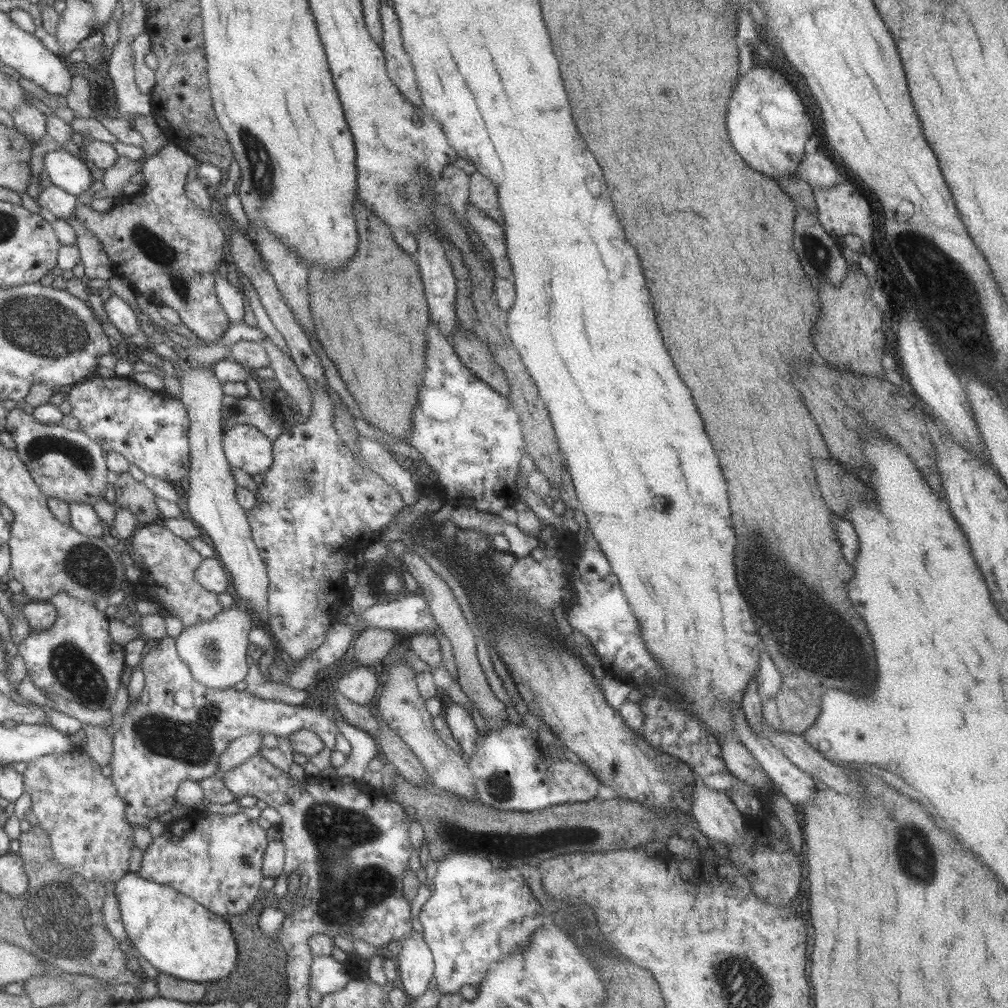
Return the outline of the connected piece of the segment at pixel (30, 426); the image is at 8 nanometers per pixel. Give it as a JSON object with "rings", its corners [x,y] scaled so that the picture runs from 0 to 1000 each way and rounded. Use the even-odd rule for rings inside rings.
{"rings":[[[17,401],[7,410],[5,427],[9,429],[16,439],[16,448],[26,460],[28,469],[33,472],[40,487],[48,494],[58,494],[64,498],[89,500],[91,503],[99,494],[104,494],[105,482],[112,478],[112,471],[105,462],[106,452],[101,443],[89,435],[81,426],[69,427],[60,422],[45,422],[38,419],[33,411],[27,411],[22,402]]]}

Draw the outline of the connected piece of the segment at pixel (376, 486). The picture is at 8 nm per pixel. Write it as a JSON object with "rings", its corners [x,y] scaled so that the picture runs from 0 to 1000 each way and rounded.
{"rings":[[[230,216],[229,226],[228,253],[230,258],[232,258],[232,261],[235,263],[235,269],[237,272],[240,271],[247,275],[247,278],[252,283],[252,286],[255,288],[257,297],[259,298],[261,305],[264,307],[267,315],[275,327],[281,331],[284,341],[286,345],[288,345],[290,357],[294,360],[295,366],[302,372],[302,375],[308,382],[311,393],[311,409],[309,409],[309,413],[304,415],[302,421],[296,421],[296,425],[294,425],[294,427],[288,427],[286,430],[278,431],[278,433],[271,438],[272,458],[270,458],[270,462],[262,468],[262,478],[252,483],[254,500],[252,500],[252,503],[245,507],[245,514],[250,526],[250,535],[252,536],[257,549],[260,551],[260,556],[265,562],[265,570],[267,573],[266,609],[268,609],[269,612],[266,619],[268,619],[270,629],[272,629],[272,633],[274,633],[277,641],[280,645],[282,645],[284,651],[286,651],[289,655],[300,655],[301,653],[308,651],[309,647],[311,648],[316,641],[319,641],[325,624],[329,621],[329,618],[333,617],[333,613],[335,613],[336,608],[338,607],[339,600],[348,594],[348,586],[346,585],[342,575],[343,572],[341,570],[345,566],[345,563],[343,563],[345,554],[347,554],[347,552],[353,552],[353,550],[361,547],[361,544],[370,539],[378,530],[378,527],[383,525],[391,513],[400,506],[399,504],[401,502],[401,498],[398,491],[391,484],[389,484],[389,482],[386,482],[379,474],[377,474],[377,471],[373,471],[369,466],[367,466],[367,464],[359,463],[359,461],[357,461],[357,457],[351,453],[351,449],[347,447],[347,444],[345,444],[341,440],[341,438],[337,435],[335,428],[330,422],[332,400],[321,386],[321,381],[324,381],[324,378],[321,372],[321,365],[317,360],[317,354],[313,352],[313,347],[310,342],[308,342],[308,336],[306,336],[306,333],[302,330],[301,325],[297,323],[296,318],[293,316],[292,311],[288,308],[288,306],[286,306],[284,299],[281,297],[280,291],[276,288],[272,275],[263,267],[263,263],[259,256],[260,253],[258,252],[250,233],[237,227],[232,222]]]}

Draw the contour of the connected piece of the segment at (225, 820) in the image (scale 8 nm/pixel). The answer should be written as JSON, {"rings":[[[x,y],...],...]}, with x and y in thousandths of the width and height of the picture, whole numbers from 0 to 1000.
{"rings":[[[207,806],[202,812],[194,813],[188,810],[187,813],[175,813],[166,817],[159,829],[153,829],[151,836],[142,845],[141,860],[137,864],[143,871],[170,879],[178,886],[190,890],[216,909],[229,910],[244,905],[258,885],[261,870],[261,849],[267,831],[264,824],[256,818],[256,813],[248,813],[244,808],[219,809]]]}

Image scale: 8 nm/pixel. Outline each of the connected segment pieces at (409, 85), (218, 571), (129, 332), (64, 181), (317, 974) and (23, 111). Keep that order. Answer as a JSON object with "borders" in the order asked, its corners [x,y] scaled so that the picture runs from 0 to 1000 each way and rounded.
{"borders":[[[[377,2],[377,10],[381,38],[379,47],[382,52],[385,73],[397,91],[400,91],[411,105],[420,107],[412,69],[399,42],[398,24],[394,12],[379,2]]],[[[215,552],[201,554],[201,557],[192,566],[192,573],[202,584],[210,586],[214,590],[229,587],[228,570]]],[[[111,292],[102,302],[107,316],[124,332],[131,343],[147,339],[147,333],[141,328],[136,312],[118,293]]],[[[64,147],[46,152],[43,168],[54,185],[77,194],[87,188],[94,179],[83,159],[69,153]]],[[[313,948],[309,957],[309,979],[318,987],[329,986],[360,964],[348,951],[337,955],[329,948]]],[[[37,102],[23,103],[20,108],[12,112],[17,131],[22,132],[29,139],[32,146],[47,132],[47,121],[44,108]]]]}

